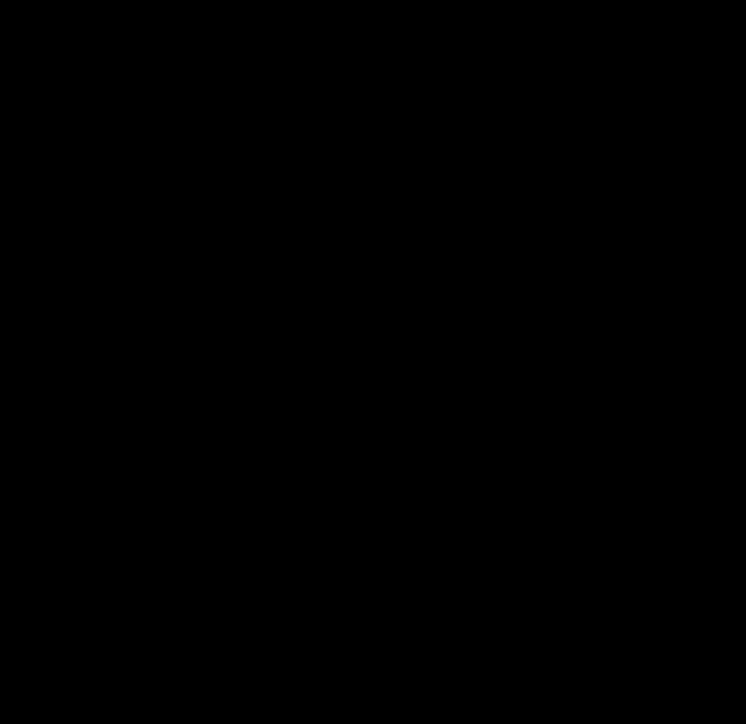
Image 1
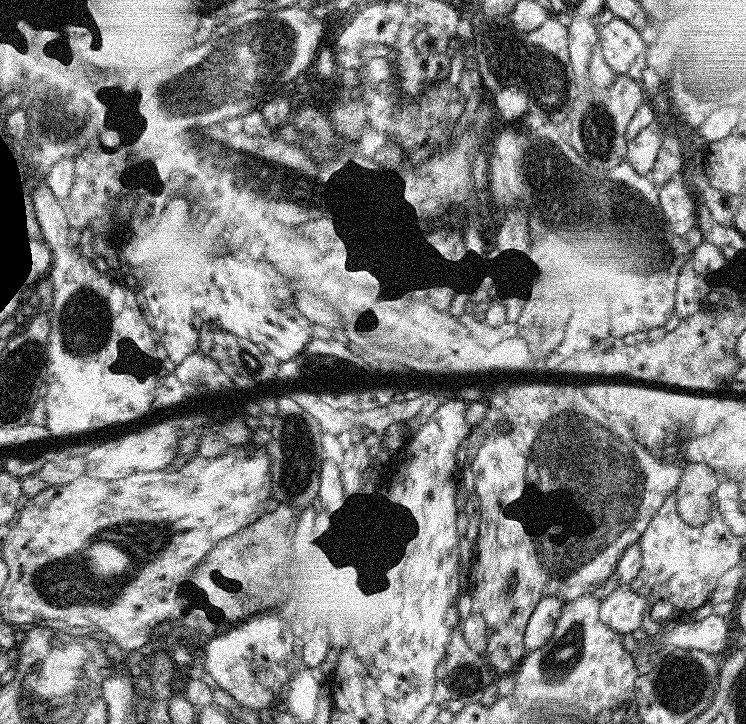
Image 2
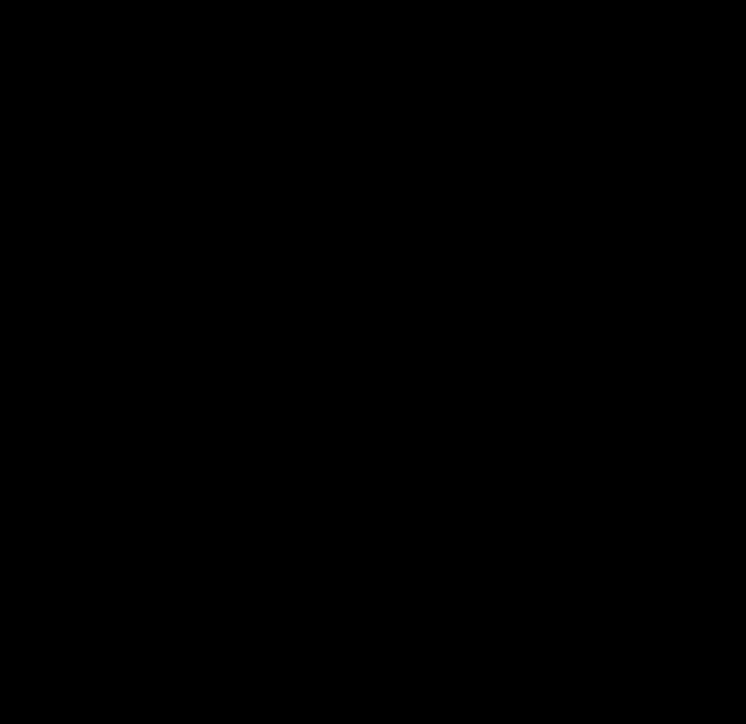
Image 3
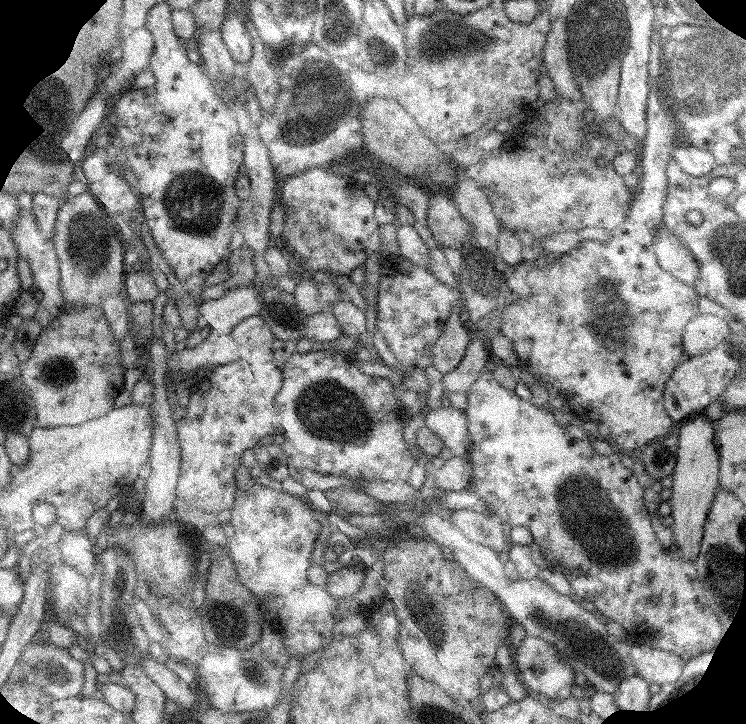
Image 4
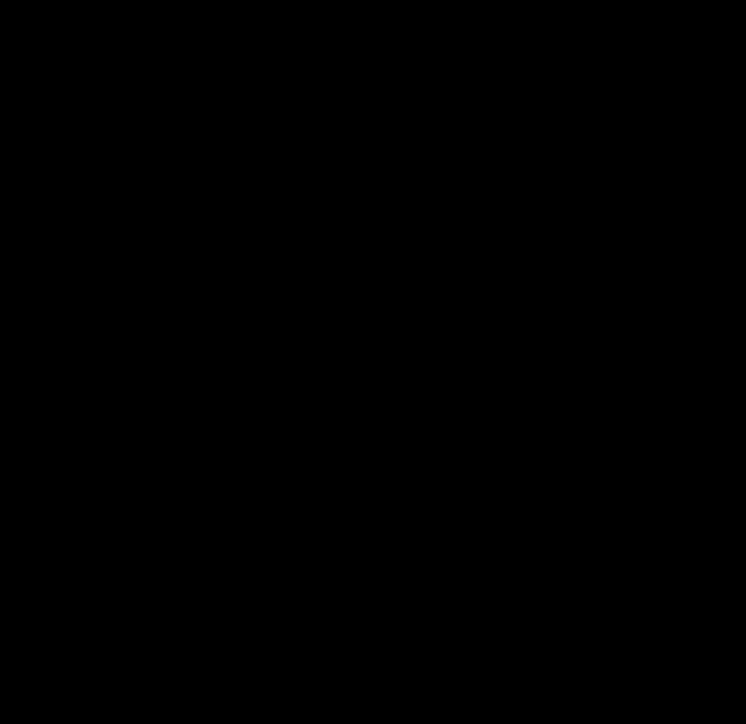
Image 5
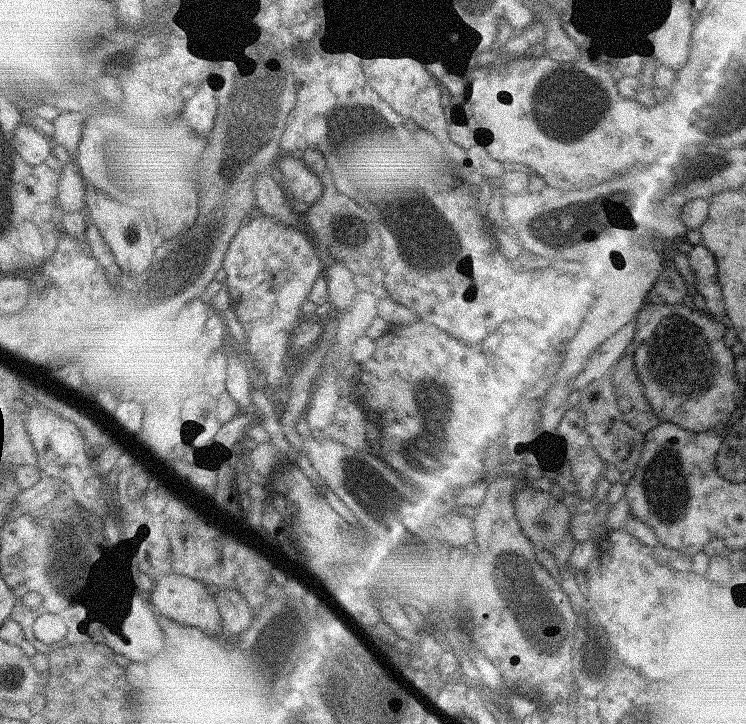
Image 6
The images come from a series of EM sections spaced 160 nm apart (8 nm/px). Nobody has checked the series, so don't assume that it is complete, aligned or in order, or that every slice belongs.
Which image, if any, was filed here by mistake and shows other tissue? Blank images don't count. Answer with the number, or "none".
none

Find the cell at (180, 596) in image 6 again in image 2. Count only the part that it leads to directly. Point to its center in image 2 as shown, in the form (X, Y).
(624, 611)

